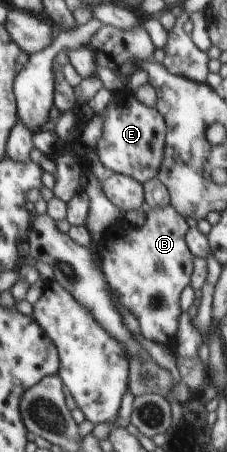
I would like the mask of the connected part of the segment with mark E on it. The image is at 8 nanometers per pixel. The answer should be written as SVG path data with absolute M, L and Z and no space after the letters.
M127 87L122 90L115 90L113 94L115 97L111 98L100 114L101 119L103 119L103 128L95 151L99 155L101 163L107 169L111 169L115 174L128 175L139 183L144 184L146 181L155 178L163 166L167 129L164 115L160 112L158 106L151 107L141 103L136 98L136 94L132 93Z

